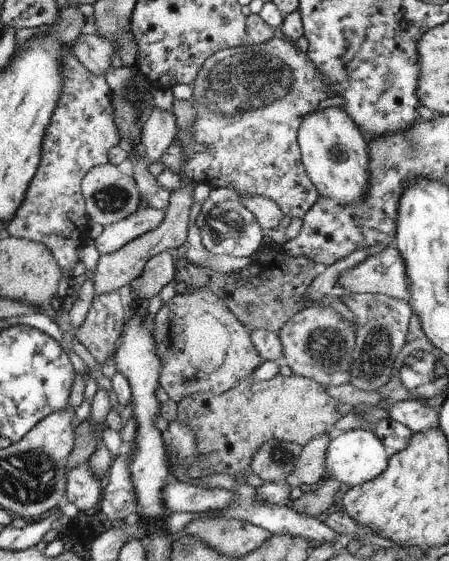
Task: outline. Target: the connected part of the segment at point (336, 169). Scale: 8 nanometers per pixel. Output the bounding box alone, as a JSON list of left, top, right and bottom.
[298,107,370,207]

